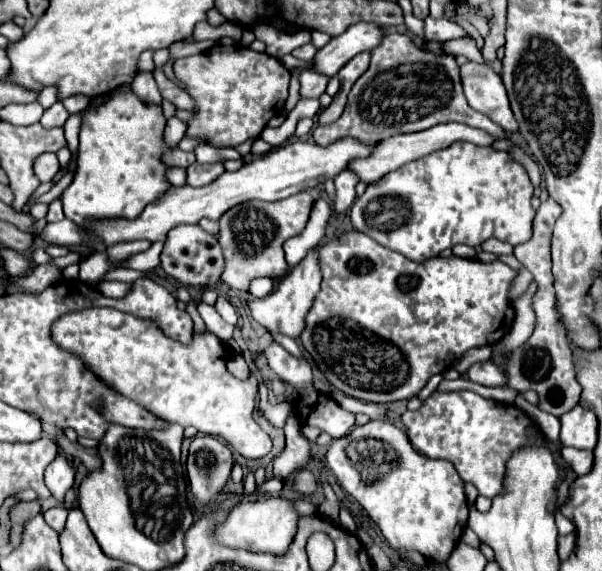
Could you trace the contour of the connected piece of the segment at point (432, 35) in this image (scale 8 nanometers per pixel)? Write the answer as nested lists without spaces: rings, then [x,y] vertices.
[[[428,17],[424,21],[424,31],[428,41],[450,41],[450,39],[464,39],[470,37],[460,25],[448,21],[448,19],[432,19]]]

